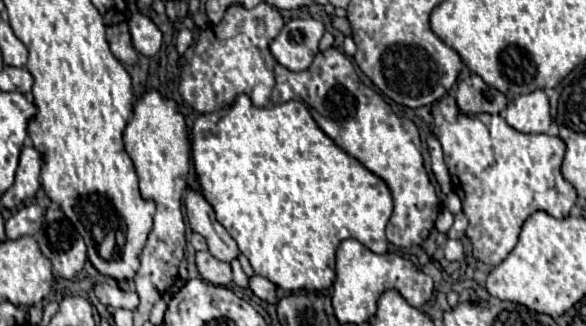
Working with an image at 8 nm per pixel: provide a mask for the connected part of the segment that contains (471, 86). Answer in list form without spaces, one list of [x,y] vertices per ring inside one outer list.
[[[471,74],[469,78],[459,82],[457,88],[457,104],[461,112],[473,116],[473,114],[501,114],[505,110],[507,98],[499,90],[487,86],[477,74]]]

